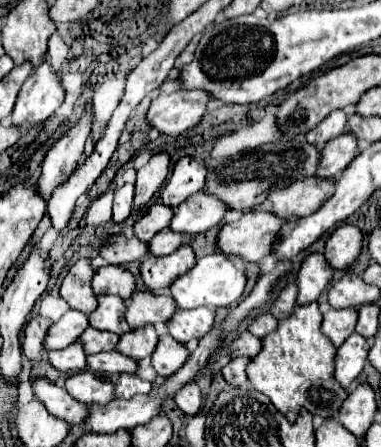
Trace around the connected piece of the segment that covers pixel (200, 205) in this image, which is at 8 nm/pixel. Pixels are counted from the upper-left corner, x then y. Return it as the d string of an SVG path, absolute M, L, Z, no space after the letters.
M199 191L175 209L175 217L171 219L169 227L173 231L185 231L185 233L197 235L219 225L227 211L229 207L221 199L205 191Z

